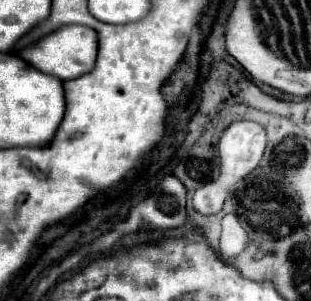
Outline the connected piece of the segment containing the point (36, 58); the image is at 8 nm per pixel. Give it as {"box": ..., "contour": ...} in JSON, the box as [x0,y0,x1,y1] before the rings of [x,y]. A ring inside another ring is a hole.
{"box":[17,25,97,81],"contour":[[[63,25],[59,27],[59,31],[53,31],[51,35],[41,37],[37,43],[25,47],[17,55],[27,59],[27,63],[31,63],[33,67],[39,67],[39,71],[47,71],[47,75],[55,75],[57,79],[63,79],[63,81],[75,79],[89,73],[95,65],[97,33],[85,25]]]}

